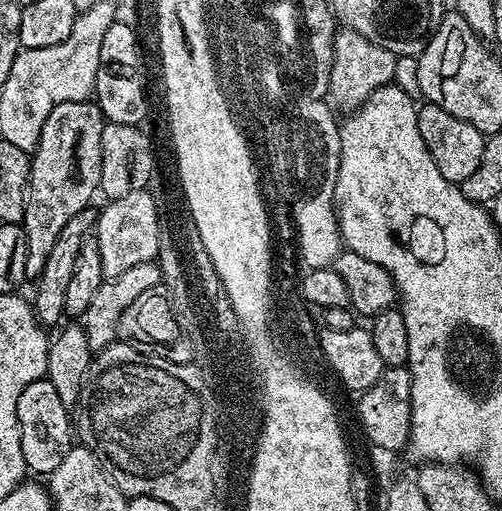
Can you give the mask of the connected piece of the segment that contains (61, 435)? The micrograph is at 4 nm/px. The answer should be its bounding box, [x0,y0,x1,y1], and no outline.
[18,377,72,476]

